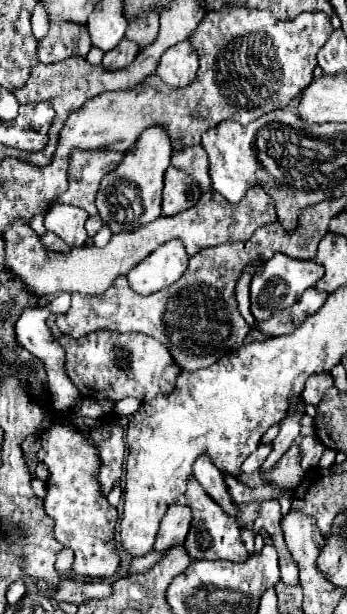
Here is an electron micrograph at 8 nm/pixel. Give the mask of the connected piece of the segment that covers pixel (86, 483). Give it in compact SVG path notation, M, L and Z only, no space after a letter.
M54 423L54 427L42 433L42 447L46 451L44 463L50 469L44 509L56 523L56 539L60 539L64 547L74 549L76 559L72 571L82 577L112 577L120 563L114 549L114 525L118 521L118 511L108 503L98 483L102 461L96 443L76 427Z

